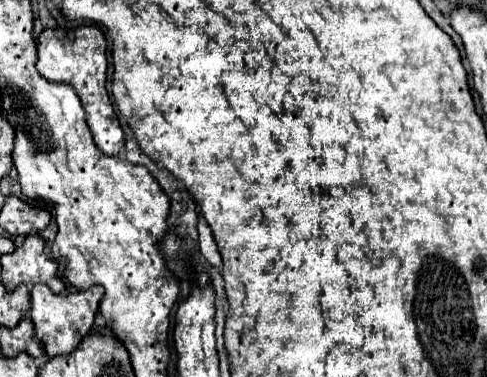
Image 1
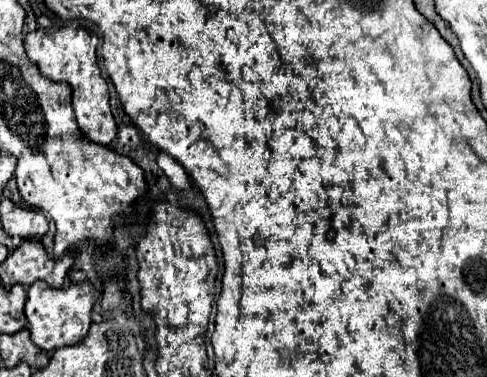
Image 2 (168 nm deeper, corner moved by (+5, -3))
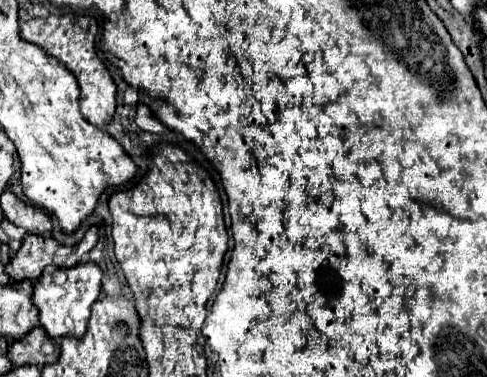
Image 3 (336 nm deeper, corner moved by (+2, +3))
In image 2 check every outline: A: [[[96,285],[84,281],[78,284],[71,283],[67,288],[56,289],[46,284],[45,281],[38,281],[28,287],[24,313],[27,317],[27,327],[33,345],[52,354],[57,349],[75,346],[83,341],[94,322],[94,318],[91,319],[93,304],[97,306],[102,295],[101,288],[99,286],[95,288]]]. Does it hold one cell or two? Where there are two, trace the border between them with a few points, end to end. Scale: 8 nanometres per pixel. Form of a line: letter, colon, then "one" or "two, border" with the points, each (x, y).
A: one

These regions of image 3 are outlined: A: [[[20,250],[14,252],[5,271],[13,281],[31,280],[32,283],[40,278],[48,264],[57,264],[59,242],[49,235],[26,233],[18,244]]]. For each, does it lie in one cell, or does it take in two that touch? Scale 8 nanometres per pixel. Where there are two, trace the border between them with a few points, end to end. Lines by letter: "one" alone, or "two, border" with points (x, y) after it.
A: one

